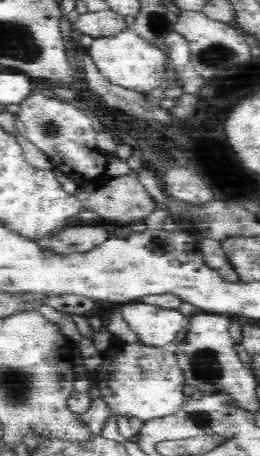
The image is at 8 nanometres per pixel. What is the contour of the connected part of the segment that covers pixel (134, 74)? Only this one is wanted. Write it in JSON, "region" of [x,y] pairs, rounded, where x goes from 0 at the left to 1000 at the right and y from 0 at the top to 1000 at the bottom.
{"region":[[[496,61],[446,75],[446,79],[358,81],[354,96],[346,96],[331,118],[377,147],[377,154],[423,173],[423,180],[458,184],[477,193],[569,204],[592,193],[608,193],[623,180],[635,123],[615,110],[550,92]]]}

